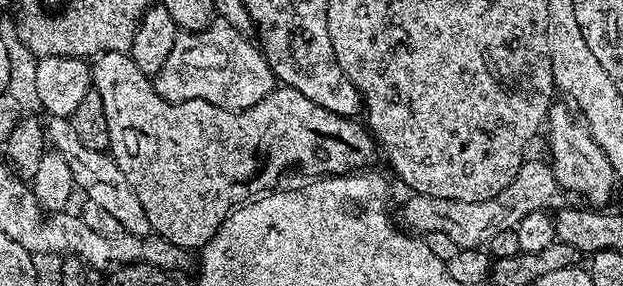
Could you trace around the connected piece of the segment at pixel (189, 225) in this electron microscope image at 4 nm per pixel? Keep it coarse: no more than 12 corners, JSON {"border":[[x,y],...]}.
{"border":[[91,59],[108,150],[152,234],[195,252],[287,170],[351,174],[367,125],[277,85],[166,101]]}

